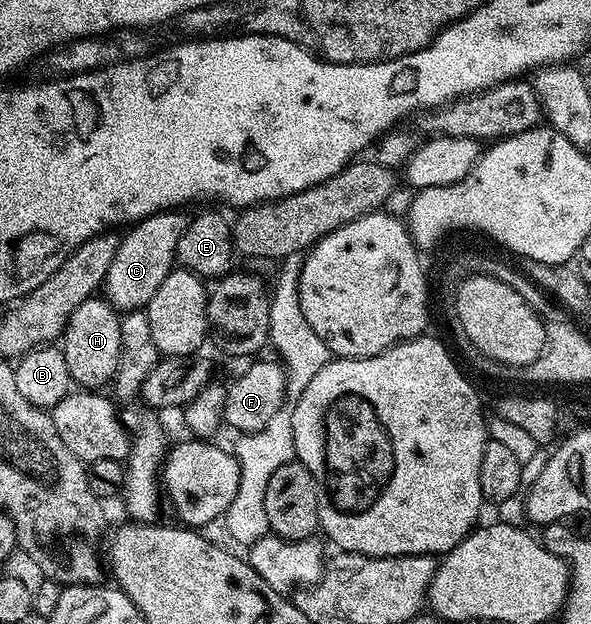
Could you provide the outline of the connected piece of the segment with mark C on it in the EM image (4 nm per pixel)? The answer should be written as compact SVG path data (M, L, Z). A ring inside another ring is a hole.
M182 208L167 209L163 213L149 215L143 221L134 222L120 238L117 251L113 255L113 263L109 263L109 271L101 286L102 296L117 311L143 309L157 295L157 287L165 283L165 279L176 268L175 252L177 239L190 223L192 214Z

